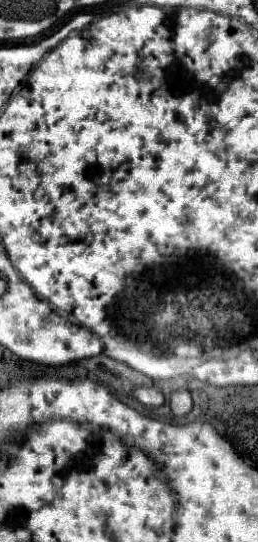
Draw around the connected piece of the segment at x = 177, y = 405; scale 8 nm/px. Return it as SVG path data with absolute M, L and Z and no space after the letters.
M177 389L171 393L171 399L169 399L169 405L171 405L171 411L177 415L177 417L183 417L191 411L191 395L187 389Z

